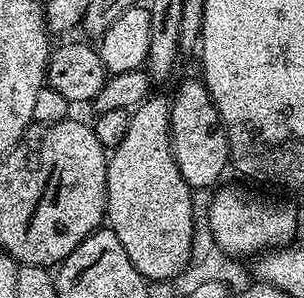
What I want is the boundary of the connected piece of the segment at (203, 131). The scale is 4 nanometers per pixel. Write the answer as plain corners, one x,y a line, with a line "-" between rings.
203,80
184,81
176,98
171,98
172,106
172,150
176,156
176,162
180,168
182,179
194,191
200,191
207,185
215,186
220,176
230,165
230,154
228,151
228,136
224,130
224,124
208,93
208,88

